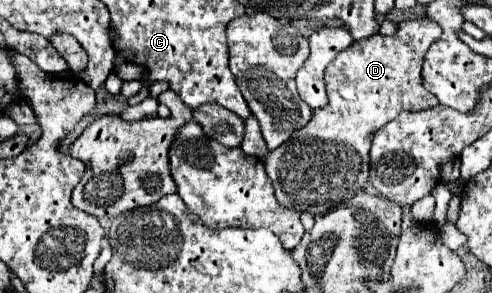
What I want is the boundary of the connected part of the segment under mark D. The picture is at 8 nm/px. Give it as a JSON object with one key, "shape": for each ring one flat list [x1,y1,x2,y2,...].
{"shape":[[426,17,414,21,402,21,398,23,398,33,394,37,384,37,376,33,368,39,354,41,326,67,324,79,326,79,328,105,312,111,312,119,306,127,296,131,278,149,268,151,268,155,264,157,266,173,274,185,274,195,282,207,294,209,298,213,306,211,310,215,322,215,334,209,336,205,348,201,366,187,370,167,368,149,372,143,372,133,376,133,376,129,384,127,388,121,392,121,392,117,396,117,402,111,426,111,438,105,436,97,432,97,432,93,428,93,420,81,422,71,420,65,424,53,438,37,440,27,434,21,428,21]]}

